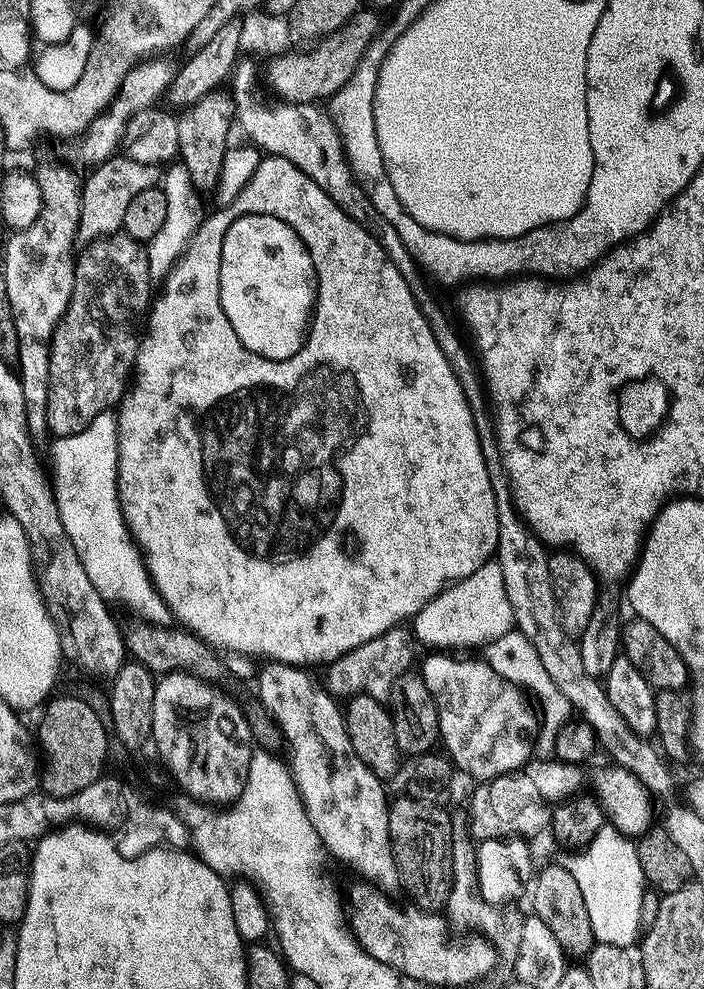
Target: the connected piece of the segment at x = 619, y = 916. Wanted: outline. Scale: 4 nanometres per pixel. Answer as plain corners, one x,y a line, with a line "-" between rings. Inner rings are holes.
605,824
583,851
567,858
563,865
574,874
582,893
593,939
601,944
631,947
641,923
641,902
646,891
635,843
619,834
615,827

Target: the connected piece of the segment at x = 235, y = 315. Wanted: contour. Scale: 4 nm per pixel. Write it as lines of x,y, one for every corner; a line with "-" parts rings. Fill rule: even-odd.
243,215
223,236
219,263
219,304
239,341
251,353
267,360
284,361
301,348
314,304
316,271
307,246
288,223
273,215

